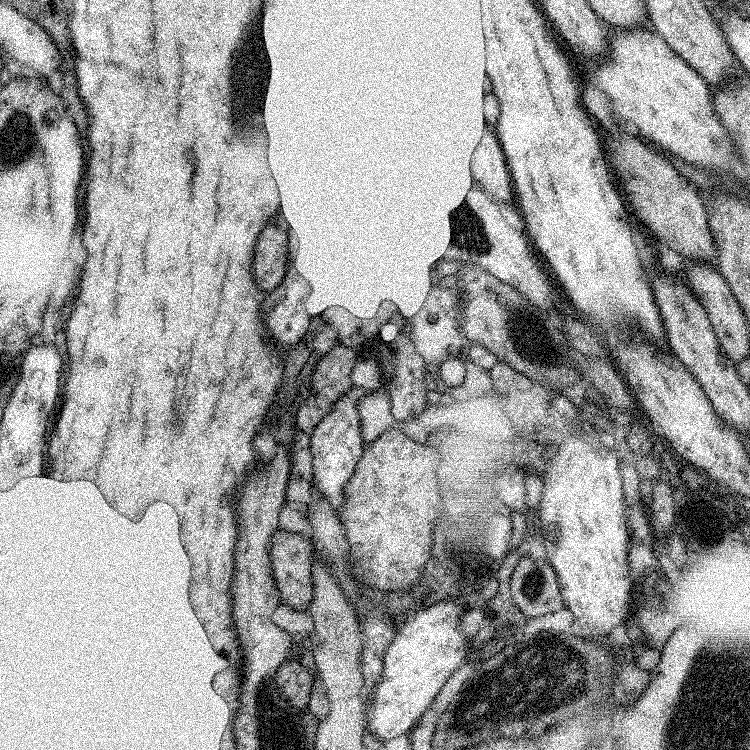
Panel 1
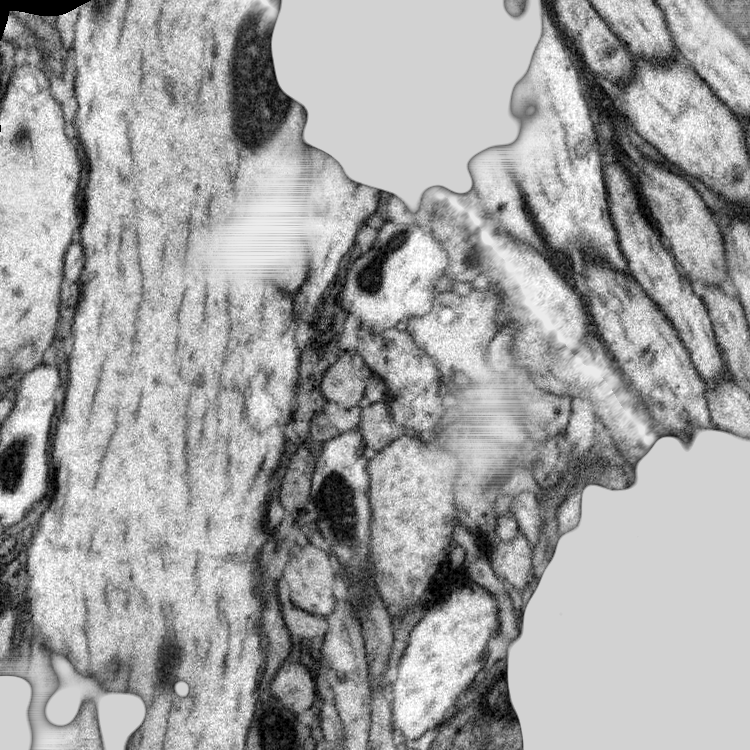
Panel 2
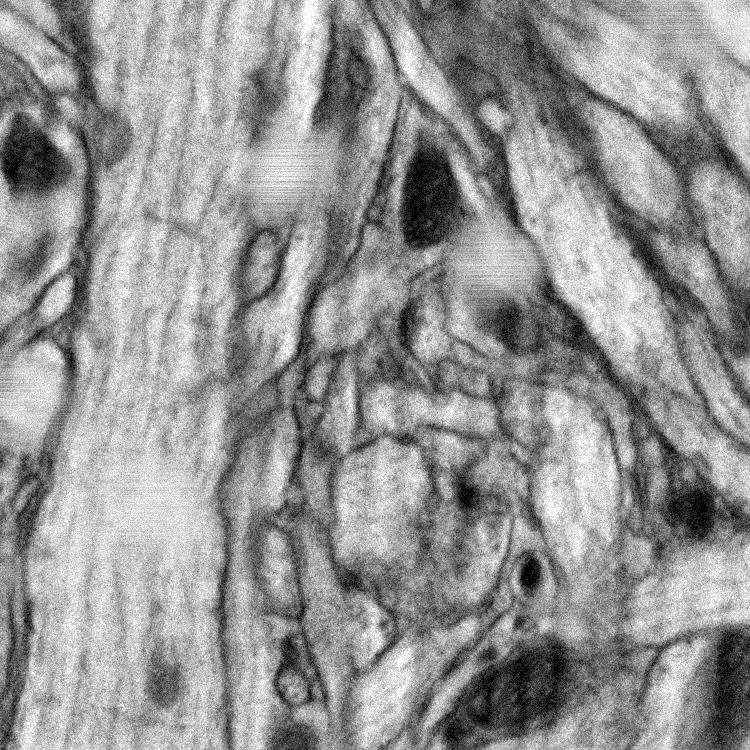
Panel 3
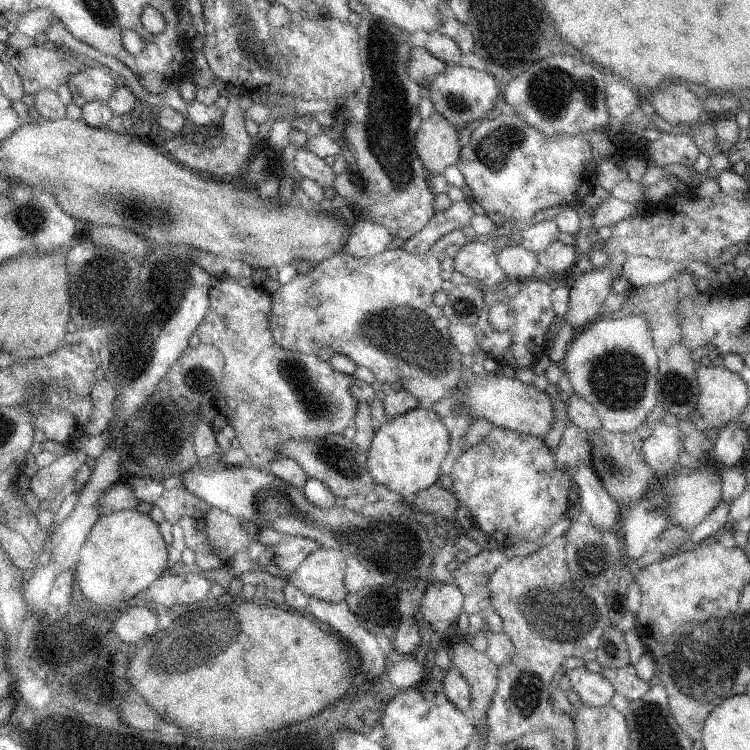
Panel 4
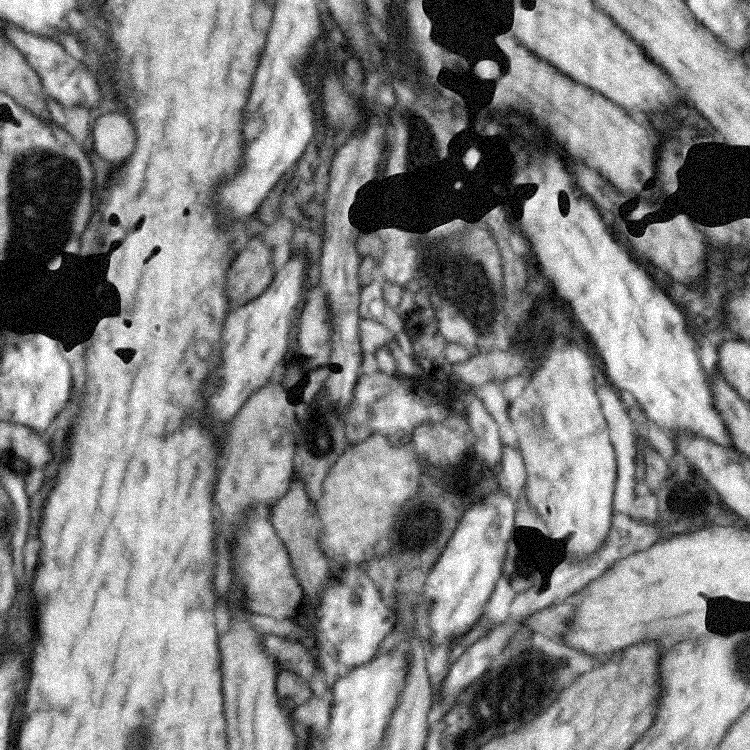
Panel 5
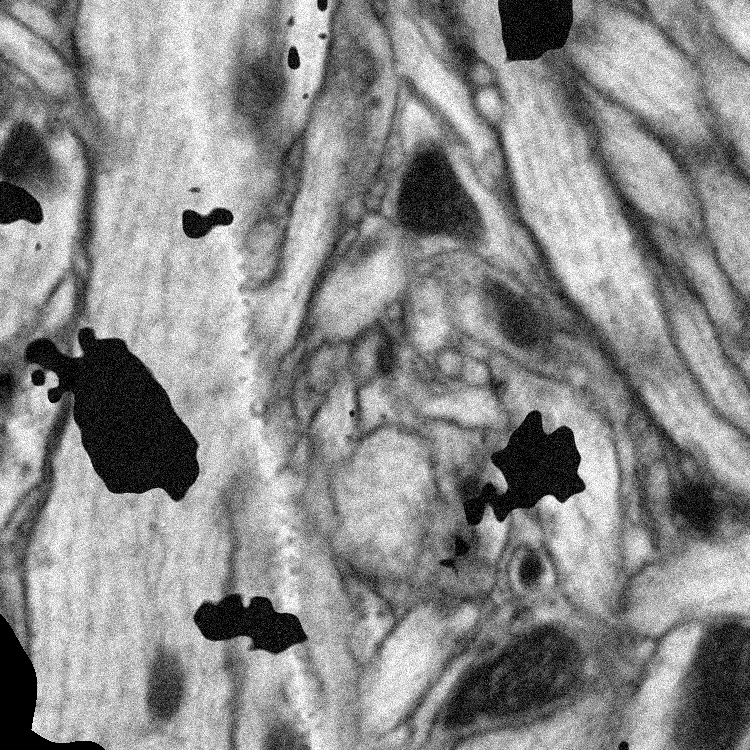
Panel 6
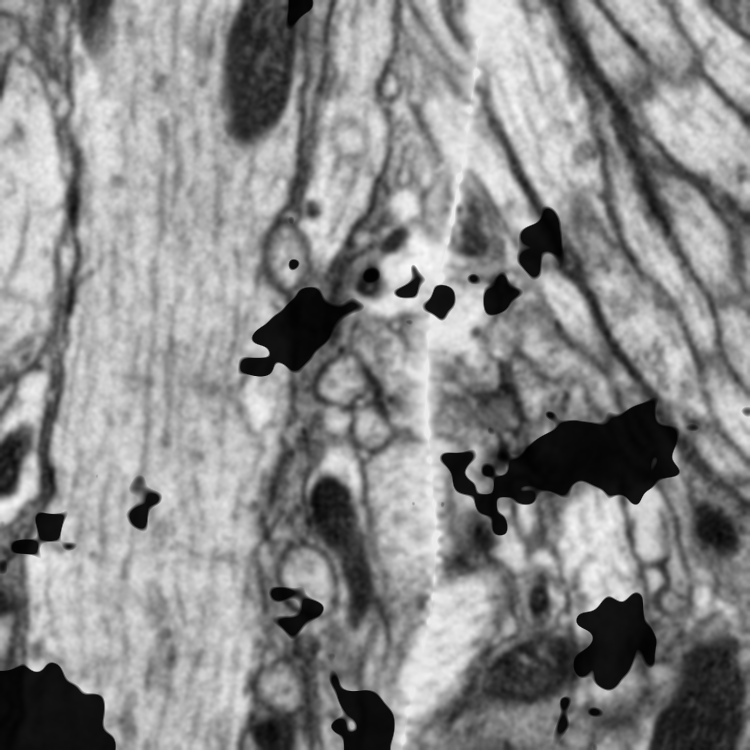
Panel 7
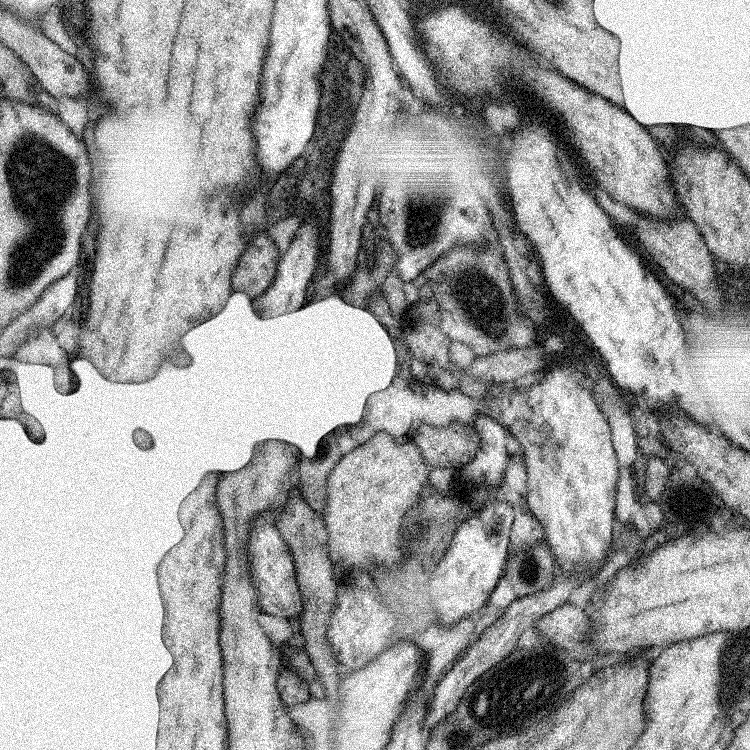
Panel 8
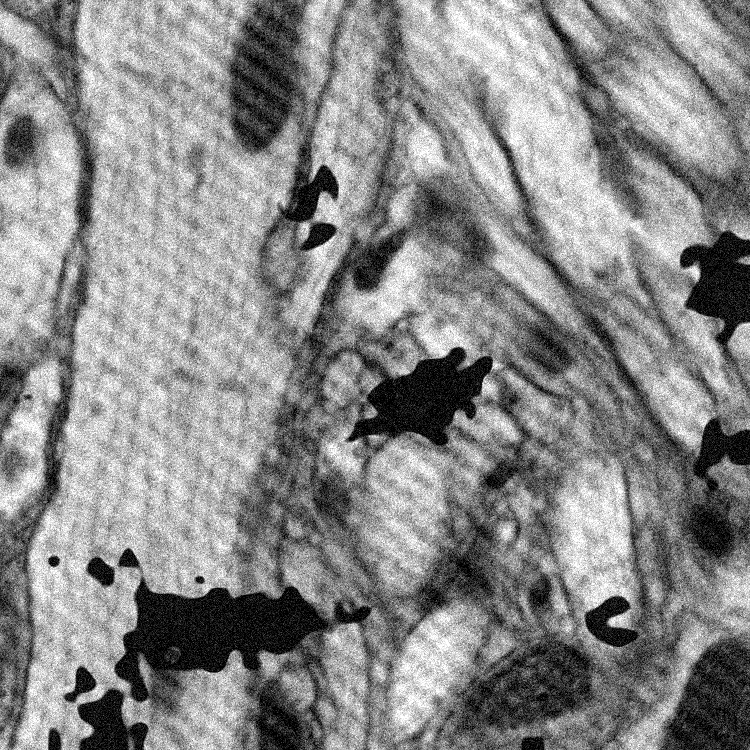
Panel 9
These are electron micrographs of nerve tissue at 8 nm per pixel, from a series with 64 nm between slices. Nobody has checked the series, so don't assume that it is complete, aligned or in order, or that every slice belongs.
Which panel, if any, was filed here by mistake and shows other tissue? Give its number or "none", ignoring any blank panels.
4

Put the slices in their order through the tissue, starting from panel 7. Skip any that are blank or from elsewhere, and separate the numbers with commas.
7, 2, 9, 1, 6, 3, 8, 5

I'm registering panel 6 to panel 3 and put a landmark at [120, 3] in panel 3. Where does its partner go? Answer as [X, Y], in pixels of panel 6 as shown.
[122, 13]

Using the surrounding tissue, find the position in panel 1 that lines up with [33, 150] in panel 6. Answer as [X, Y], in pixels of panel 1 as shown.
[31, 140]

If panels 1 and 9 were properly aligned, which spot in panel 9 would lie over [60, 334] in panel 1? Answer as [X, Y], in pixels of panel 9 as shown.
[65, 339]

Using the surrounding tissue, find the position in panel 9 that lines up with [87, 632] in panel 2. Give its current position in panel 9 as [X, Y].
[87, 630]

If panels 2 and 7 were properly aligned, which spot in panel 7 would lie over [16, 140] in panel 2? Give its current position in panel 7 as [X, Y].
[10, 140]

